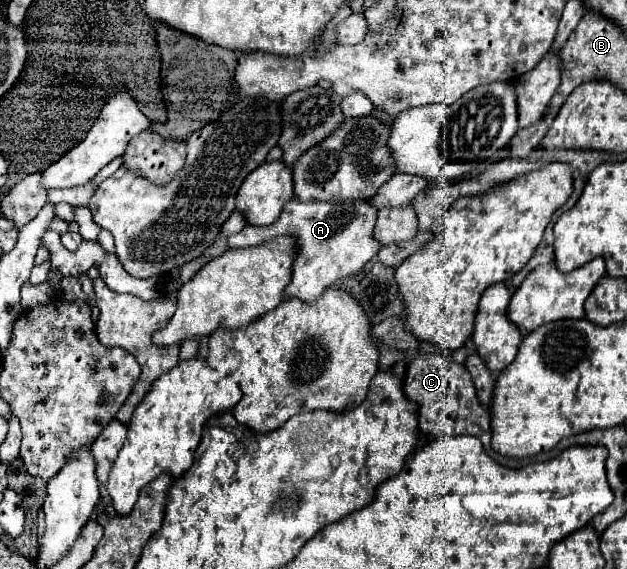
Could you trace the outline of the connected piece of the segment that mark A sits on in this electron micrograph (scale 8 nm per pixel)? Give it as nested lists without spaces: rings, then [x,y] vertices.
[[[290,199],[282,215],[276,223],[268,227],[252,227],[246,225],[240,233],[228,237],[228,249],[240,249],[240,247],[256,247],[260,243],[268,243],[274,237],[290,235],[296,237],[296,257],[292,265],[292,277],[288,287],[284,289],[286,297],[296,297],[304,303],[314,303],[324,289],[334,287],[344,277],[350,277],[352,273],[358,273],[376,253],[378,245],[372,241],[372,227],[376,209],[370,209],[366,201],[354,199],[354,201],[340,201],[340,203],[328,203],[328,201],[298,201]]]

